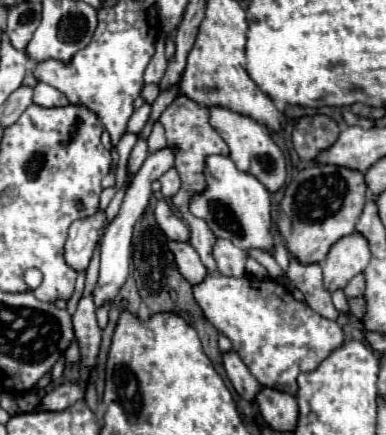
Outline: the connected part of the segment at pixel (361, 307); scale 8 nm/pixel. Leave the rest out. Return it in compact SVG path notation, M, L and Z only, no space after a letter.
M363 296L349 298L347 304L349 304L349 314L355 316L359 322L363 322L363 318L365 318L365 298Z

